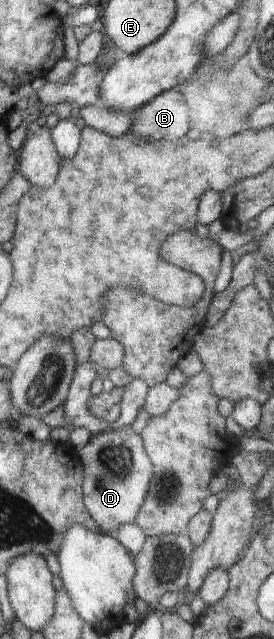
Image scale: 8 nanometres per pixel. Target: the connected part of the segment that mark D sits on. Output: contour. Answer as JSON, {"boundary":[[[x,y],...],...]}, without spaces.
{"boundary":[[[130,426],[111,428],[92,434],[78,452],[84,468],[83,502],[102,533],[112,535],[126,523],[134,523],[146,500],[152,480],[152,462],[146,454],[143,438]]]}

